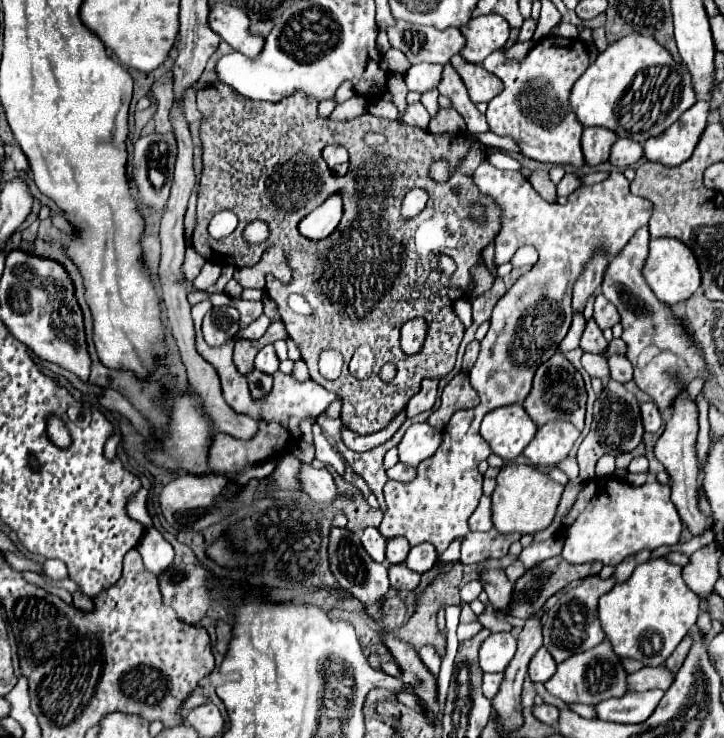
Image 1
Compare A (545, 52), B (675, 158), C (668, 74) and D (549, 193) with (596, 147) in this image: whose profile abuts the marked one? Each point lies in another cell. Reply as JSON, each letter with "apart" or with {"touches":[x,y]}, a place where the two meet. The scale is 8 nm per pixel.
{"A":{"touches":[581,146]},"B":"apart","C":{"touches":[604,128]},"D":"apart"}

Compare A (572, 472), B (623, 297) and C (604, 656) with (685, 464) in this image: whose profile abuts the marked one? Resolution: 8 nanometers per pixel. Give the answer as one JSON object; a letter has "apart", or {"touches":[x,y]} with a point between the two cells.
{"A":"apart","B":{"touches":[673,402]},"C":"apart"}

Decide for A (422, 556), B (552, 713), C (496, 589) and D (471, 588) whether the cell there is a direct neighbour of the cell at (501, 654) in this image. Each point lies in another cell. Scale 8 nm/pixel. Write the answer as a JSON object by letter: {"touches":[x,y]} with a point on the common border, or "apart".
{"A":"apart","B":"apart","C":"apart","D":"apart"}

